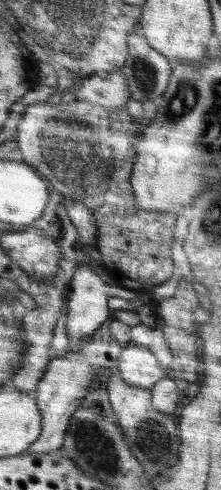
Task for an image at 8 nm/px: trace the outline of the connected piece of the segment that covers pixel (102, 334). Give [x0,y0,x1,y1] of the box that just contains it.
[26,322,123,454]

